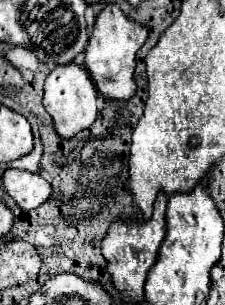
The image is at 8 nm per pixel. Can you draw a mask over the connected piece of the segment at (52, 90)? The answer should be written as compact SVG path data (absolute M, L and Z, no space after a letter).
M68 63L56 67L44 81L44 107L54 119L54 127L62 137L74 137L78 131L88 129L98 115L96 109L96 87L84 65Z

